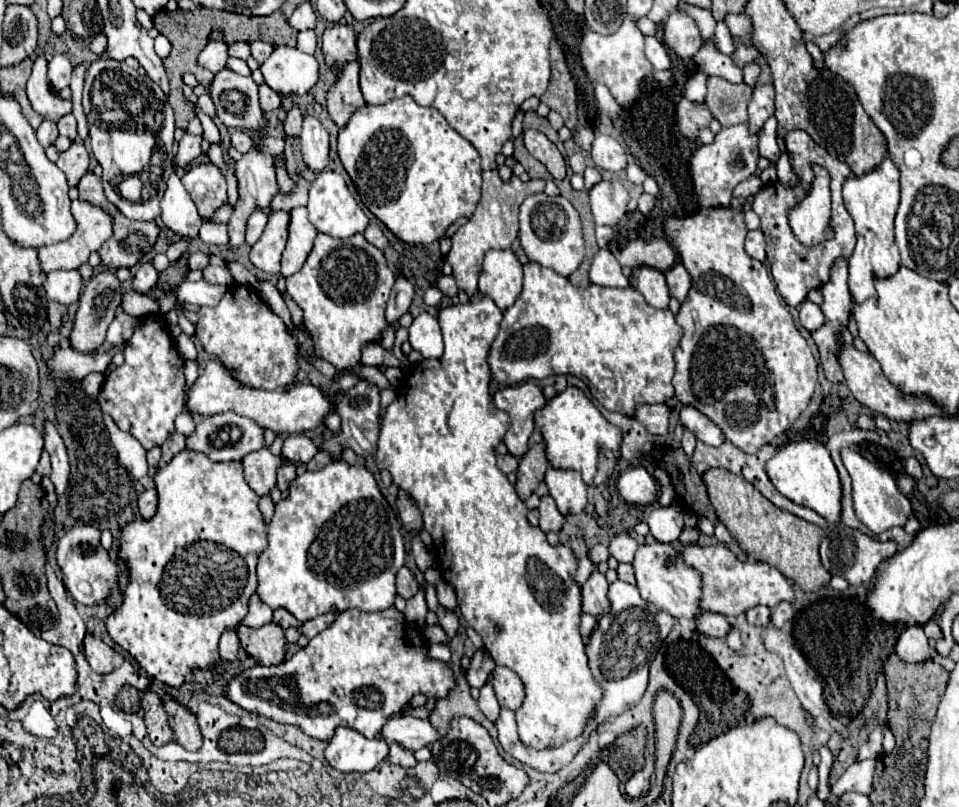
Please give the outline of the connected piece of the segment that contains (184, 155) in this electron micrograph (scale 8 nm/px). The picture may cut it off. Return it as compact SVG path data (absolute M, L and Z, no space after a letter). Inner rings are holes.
M185 133L183 139L179 141L179 149L177 149L177 157L175 157L175 163L179 167L185 167L189 161L193 161L195 157L199 157L203 151L201 151L201 137L195 137L195 135L189 135Z

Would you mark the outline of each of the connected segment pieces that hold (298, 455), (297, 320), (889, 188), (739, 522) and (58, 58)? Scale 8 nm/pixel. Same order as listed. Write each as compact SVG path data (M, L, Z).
M295 433L295 435L287 435L283 439L281 455L295 463L307 463L313 459L313 455L317 455L317 451L319 451L317 445L307 435Z
M283 293L283 299L285 299L285 303L287 303L287 309L291 311L291 319L293 319L295 327L299 327L299 325L303 323L303 311L299 309L299 305L295 305L295 303L291 301L291 297L287 297L287 293Z
M885 157L881 165L873 167L863 177L851 175L843 183L843 201L847 213L853 217L857 247L853 257L849 259L849 291L853 293L855 301L865 301L867 297L875 295L873 275L889 277L899 269L899 249L893 237L893 217L899 205L899 169Z
M709 469L703 475L703 481L719 521L737 539L747 557L779 569L787 579L807 593L813 593L831 581L831 573L819 559L819 543L823 539L821 527L811 525L793 513L787 513L785 509L777 509L749 481L729 473L727 469Z
M55 55L49 61L49 73L47 73L51 87L55 91L61 91L63 87L67 87L69 79L71 79L71 71L73 71L71 61L65 55Z

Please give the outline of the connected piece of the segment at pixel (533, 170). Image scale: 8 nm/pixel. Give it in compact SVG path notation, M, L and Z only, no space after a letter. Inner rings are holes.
M517 139L517 141L515 141L515 153L513 153L513 157L525 167L525 171L527 171L527 175L529 175L531 179L549 179L549 177L551 177L549 171L545 169L545 165L539 163L537 159L533 159L533 157L527 153L527 149L525 149L525 145L523 145L523 139Z

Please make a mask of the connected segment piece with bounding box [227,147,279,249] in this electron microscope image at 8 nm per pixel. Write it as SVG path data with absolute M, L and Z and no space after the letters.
M253 147L249 153L241 155L241 159L237 161L237 181L239 181L239 205L235 207L231 221L229 221L229 249L237 249L239 245L245 243L245 221L247 217L261 207L267 207L271 197L277 193L277 179L275 179L275 157L263 155L257 151L257 147Z

